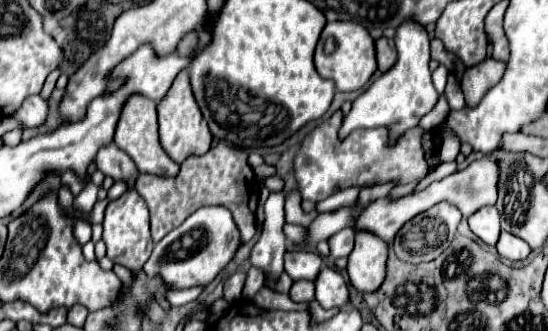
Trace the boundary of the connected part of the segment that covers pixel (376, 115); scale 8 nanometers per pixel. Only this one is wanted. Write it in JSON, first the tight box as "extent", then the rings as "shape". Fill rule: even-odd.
{"extent":[339,21,439,145],"shape":[[[405,21],[401,27],[397,27],[395,45],[399,55],[397,63],[353,101],[353,109],[343,119],[343,125],[339,129],[339,139],[349,137],[353,129],[357,131],[363,127],[385,127],[389,131],[389,143],[393,145],[397,139],[401,139],[401,135],[407,133],[407,129],[417,127],[421,117],[437,105],[439,93],[431,81],[429,37],[425,29],[413,21]]]}

